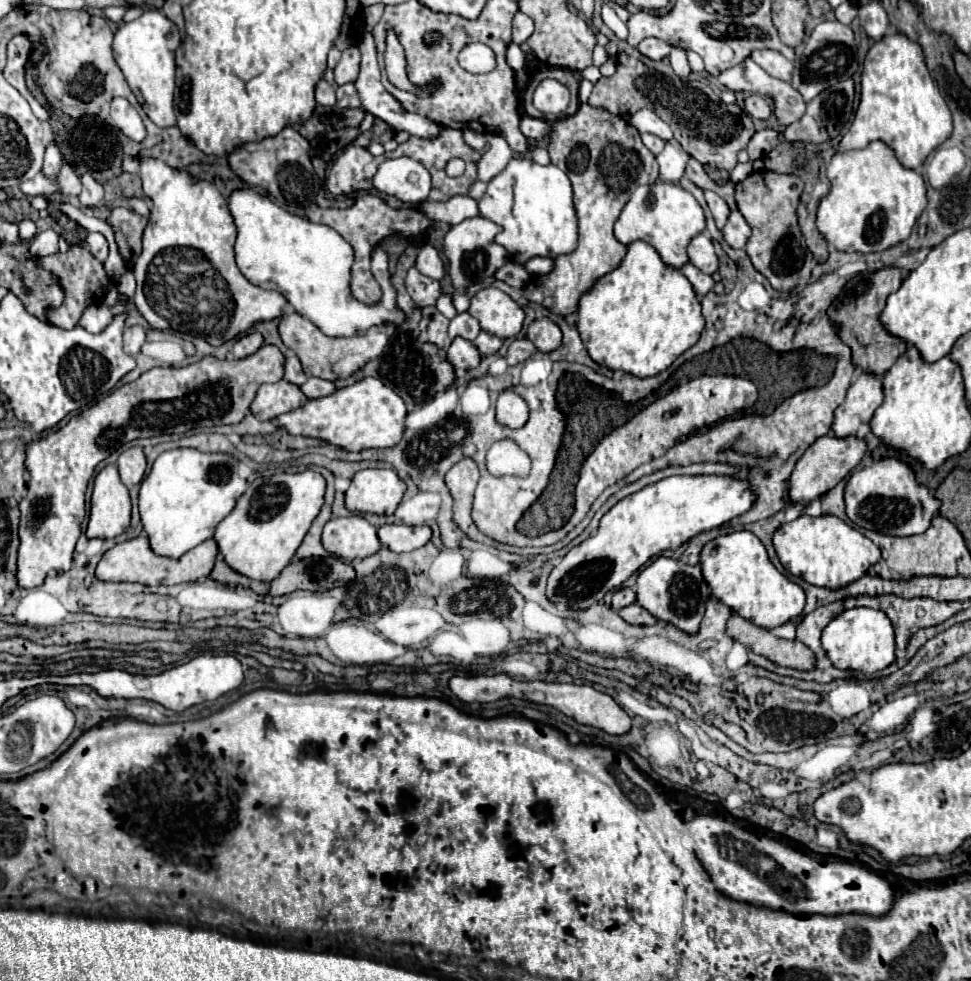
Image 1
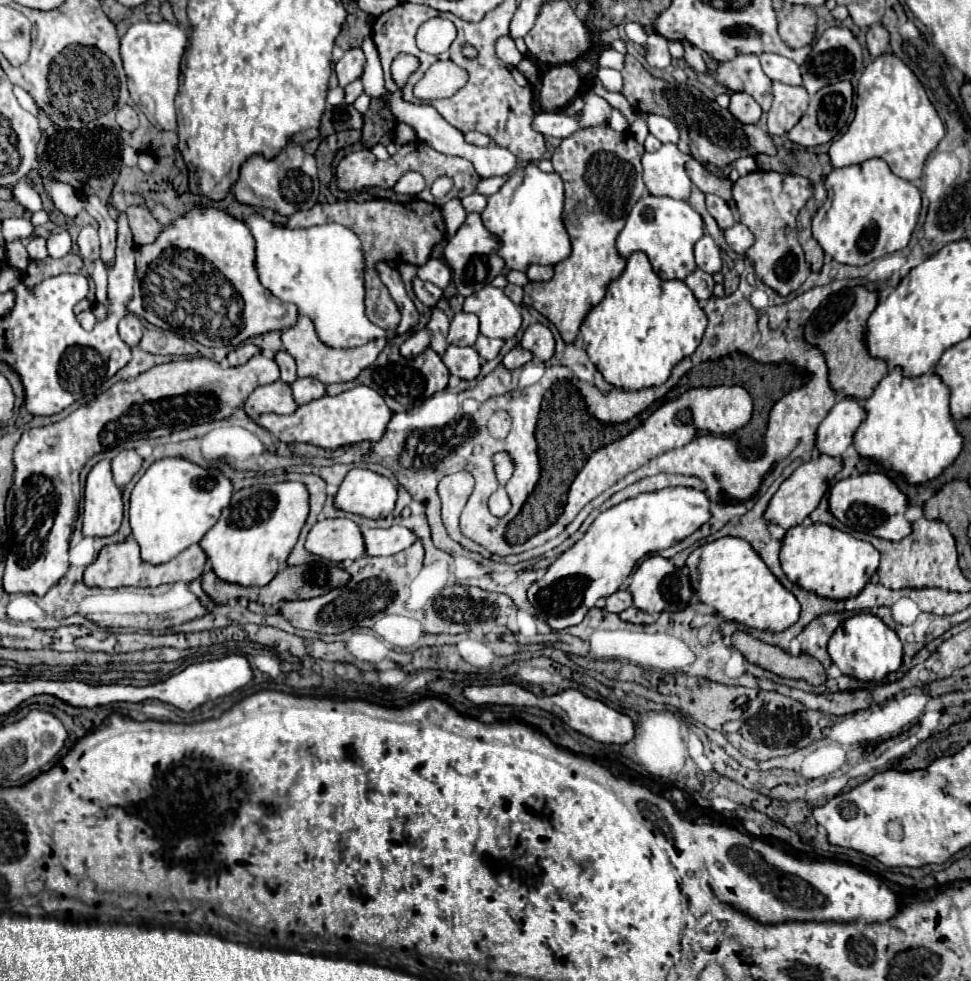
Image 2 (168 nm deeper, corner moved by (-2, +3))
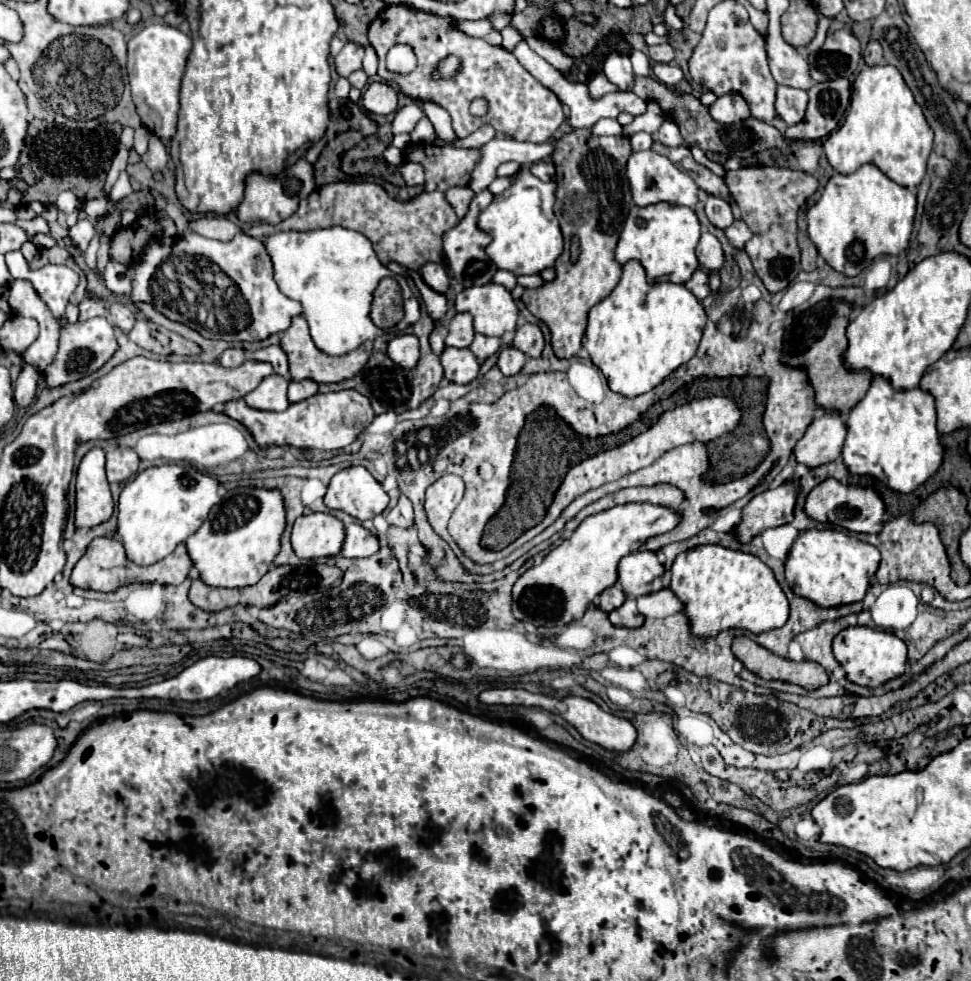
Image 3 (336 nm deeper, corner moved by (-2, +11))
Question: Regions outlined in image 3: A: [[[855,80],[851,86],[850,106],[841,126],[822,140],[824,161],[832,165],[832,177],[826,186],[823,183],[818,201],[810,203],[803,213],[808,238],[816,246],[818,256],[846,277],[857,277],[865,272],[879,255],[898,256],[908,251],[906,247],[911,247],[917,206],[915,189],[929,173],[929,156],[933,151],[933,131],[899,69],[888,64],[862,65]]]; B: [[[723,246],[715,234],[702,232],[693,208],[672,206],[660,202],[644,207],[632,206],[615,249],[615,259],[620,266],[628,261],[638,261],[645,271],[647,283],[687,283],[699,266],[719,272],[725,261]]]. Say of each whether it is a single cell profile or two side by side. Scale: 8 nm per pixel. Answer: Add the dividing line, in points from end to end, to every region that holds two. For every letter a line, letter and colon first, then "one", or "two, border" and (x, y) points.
A: two, border (832, 172), (848, 174), (862, 164), (871, 163), (898, 184), (914, 191)
B: two, border (701, 231), (694, 249), (699, 265)

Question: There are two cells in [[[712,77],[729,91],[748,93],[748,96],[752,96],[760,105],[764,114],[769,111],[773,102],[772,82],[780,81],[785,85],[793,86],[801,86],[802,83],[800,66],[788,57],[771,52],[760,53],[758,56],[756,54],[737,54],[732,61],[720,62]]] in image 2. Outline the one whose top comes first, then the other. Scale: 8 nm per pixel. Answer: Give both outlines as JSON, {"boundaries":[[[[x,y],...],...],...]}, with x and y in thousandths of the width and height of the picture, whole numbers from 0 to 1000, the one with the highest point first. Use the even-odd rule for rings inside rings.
{"boundaries":[[[[799,54],[781,55],[785,71],[796,84],[803,83],[808,87],[825,88],[825,70],[816,60]]],[[[759,55],[754,62],[742,63],[733,78],[751,93],[770,95],[787,116],[794,110],[796,83],[785,71],[779,55]]]]}

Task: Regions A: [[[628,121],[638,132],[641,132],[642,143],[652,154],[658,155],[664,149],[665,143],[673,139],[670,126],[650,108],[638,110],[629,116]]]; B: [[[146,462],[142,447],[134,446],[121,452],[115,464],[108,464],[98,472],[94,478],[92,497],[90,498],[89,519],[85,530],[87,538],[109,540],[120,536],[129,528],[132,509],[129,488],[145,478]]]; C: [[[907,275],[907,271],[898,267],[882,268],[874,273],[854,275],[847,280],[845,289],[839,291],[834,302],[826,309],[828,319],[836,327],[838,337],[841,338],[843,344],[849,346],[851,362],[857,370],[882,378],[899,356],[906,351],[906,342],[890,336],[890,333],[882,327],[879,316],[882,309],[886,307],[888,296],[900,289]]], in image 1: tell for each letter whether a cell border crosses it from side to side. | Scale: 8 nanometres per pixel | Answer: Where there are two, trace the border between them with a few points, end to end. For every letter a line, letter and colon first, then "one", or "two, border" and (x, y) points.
A: two, border (641, 133), (653, 133), (664, 143)
B: two, border (115, 464), (119, 479), (128, 489)
C: one

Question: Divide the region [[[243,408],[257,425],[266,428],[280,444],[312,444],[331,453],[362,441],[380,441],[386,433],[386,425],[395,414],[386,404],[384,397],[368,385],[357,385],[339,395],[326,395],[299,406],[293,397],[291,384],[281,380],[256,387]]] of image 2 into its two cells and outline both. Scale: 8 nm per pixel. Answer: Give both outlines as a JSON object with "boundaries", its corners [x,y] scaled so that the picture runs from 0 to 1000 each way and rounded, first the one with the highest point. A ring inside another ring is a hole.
{"boundaries":[[[[289,387],[264,394],[250,413],[261,428],[273,422],[300,423],[307,415],[300,391]]],[[[368,392],[349,403],[336,403],[314,411],[300,423],[273,422],[268,423],[263,430],[280,441],[290,454],[291,452],[296,452],[296,455],[301,453],[307,455],[307,452],[310,452],[309,455],[321,453],[343,462],[351,456],[365,452],[391,450],[398,441],[398,433],[406,422],[395,405],[386,397],[379,392]]]]}

